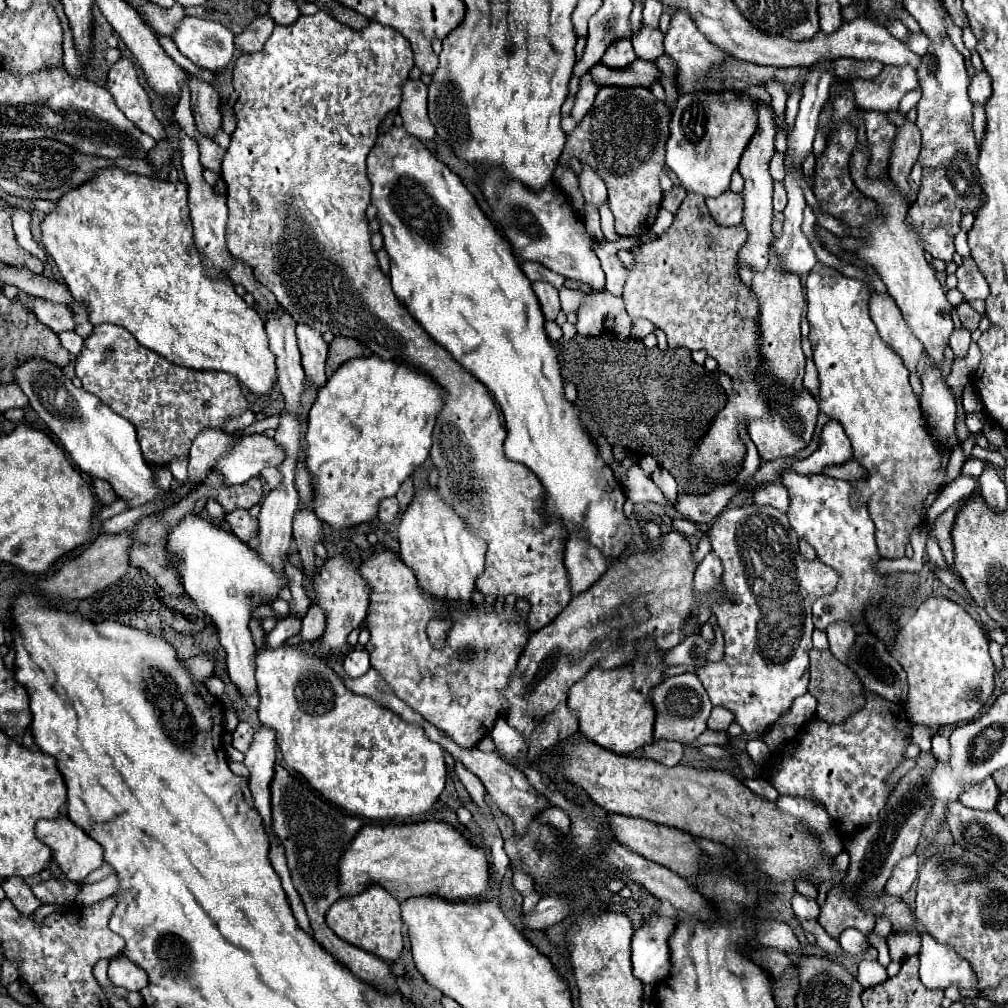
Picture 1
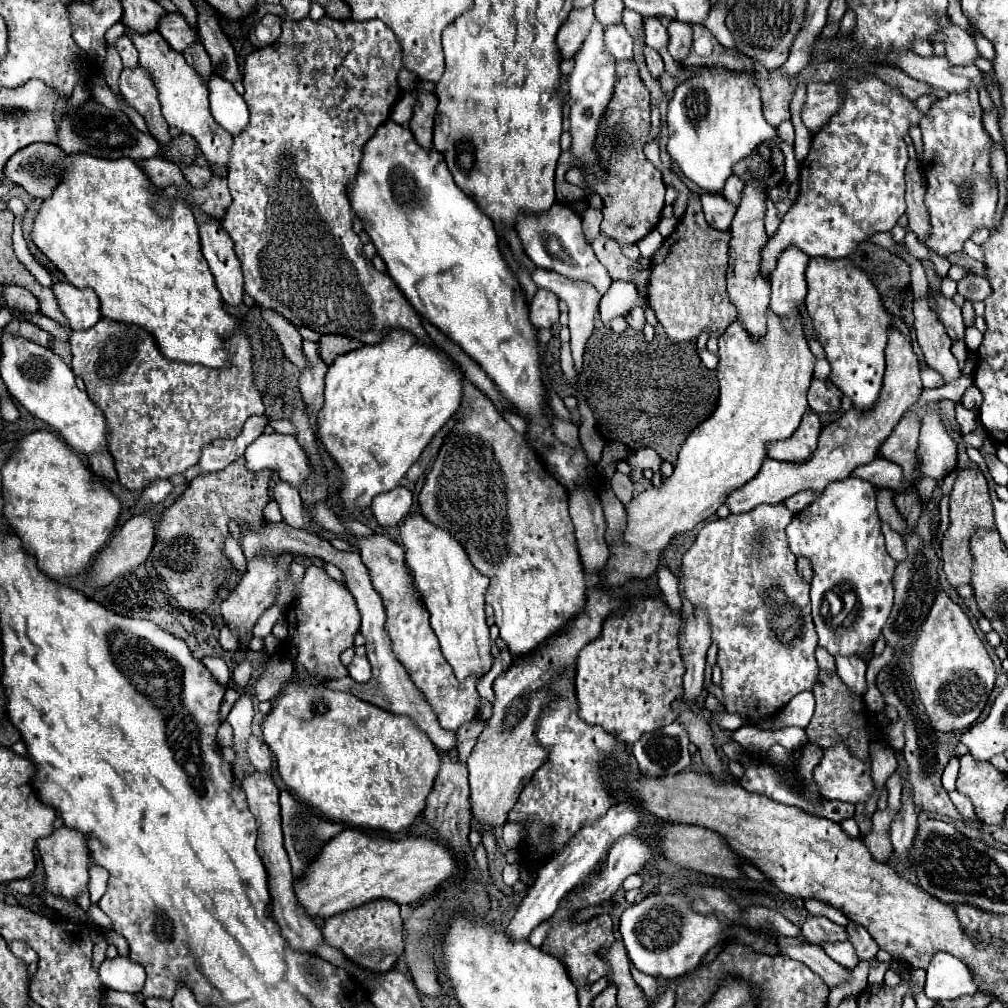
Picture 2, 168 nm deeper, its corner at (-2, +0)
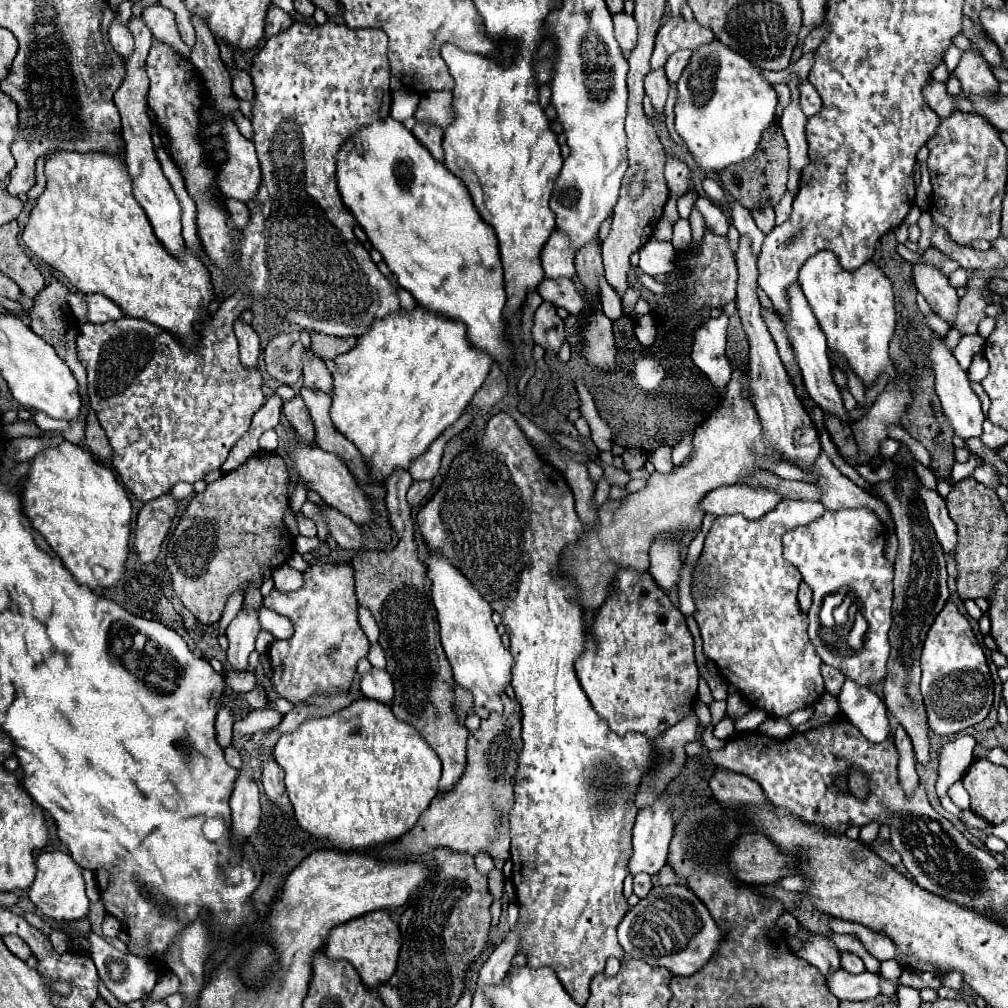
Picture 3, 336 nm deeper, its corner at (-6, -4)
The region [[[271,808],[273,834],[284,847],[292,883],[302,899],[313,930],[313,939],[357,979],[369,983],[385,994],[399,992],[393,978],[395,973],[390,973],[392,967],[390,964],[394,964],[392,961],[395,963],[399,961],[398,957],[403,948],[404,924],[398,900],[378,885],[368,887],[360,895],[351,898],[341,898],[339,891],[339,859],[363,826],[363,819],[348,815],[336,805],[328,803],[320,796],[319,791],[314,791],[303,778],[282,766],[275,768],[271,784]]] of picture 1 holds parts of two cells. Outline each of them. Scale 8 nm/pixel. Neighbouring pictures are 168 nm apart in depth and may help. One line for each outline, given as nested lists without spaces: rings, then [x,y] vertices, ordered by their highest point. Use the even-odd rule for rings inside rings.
[[[282,766],[275,768],[274,780],[271,784],[271,808],[273,834],[284,847],[292,883],[302,899],[313,930],[313,939],[341,966],[350,970],[357,979],[369,983],[385,994],[399,992],[393,978],[395,973],[390,973],[392,967],[390,963],[343,941],[330,927],[327,927],[325,921],[328,909],[341,898],[339,859],[363,826],[363,819],[348,815],[336,805],[328,803],[320,796],[319,791],[314,791],[303,778]]]
[[[373,885],[360,895],[338,899],[328,909],[325,921],[327,927],[330,927],[337,937],[350,945],[372,953],[390,964],[394,964],[392,961],[395,963],[399,961],[398,957],[403,948],[404,924],[398,900],[386,889]]]

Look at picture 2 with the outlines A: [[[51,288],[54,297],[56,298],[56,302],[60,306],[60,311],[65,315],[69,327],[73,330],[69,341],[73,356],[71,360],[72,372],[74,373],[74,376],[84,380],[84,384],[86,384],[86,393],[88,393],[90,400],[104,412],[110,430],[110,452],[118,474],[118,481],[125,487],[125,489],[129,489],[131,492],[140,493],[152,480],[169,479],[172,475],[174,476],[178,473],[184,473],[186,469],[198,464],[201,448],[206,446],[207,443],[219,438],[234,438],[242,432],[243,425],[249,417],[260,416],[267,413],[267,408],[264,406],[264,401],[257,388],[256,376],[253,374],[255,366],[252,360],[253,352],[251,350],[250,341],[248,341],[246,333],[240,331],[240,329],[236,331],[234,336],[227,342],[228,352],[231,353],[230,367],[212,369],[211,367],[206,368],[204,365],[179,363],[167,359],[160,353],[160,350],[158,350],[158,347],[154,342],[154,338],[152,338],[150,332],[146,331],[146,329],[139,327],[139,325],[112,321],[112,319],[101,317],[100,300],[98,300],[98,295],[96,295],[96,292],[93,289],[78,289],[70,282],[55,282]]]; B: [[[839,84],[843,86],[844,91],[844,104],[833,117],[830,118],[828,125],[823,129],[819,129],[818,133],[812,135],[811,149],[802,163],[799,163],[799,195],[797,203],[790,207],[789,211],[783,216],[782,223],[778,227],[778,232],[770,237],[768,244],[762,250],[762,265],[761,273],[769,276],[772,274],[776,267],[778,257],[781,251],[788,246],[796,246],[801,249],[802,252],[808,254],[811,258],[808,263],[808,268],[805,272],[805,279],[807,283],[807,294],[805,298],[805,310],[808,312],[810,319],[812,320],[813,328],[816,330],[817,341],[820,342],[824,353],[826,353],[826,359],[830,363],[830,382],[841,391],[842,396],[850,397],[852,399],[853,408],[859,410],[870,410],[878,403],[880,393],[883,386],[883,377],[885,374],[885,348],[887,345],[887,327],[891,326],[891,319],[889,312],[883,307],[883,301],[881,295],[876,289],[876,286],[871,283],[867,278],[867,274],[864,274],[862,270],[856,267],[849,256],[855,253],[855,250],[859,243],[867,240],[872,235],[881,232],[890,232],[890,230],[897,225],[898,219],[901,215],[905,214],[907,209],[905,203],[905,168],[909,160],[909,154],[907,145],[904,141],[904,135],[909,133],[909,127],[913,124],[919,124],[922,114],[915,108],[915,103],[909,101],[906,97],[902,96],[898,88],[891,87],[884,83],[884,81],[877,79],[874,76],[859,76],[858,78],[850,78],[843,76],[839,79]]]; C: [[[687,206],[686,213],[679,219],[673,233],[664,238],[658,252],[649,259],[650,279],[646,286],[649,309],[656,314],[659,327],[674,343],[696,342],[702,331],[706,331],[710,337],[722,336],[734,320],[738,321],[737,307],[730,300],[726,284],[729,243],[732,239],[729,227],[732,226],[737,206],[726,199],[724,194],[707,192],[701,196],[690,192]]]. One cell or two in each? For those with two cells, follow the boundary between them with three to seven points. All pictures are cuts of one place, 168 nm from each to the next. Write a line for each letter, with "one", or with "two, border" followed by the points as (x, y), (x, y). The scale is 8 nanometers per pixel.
A: two, border (101, 317), (85, 330), (73, 330)
B: two, border (810, 257), (830, 258), (849, 257)
C: two, border (701, 196), (700, 202), (705, 220), (711, 226), (728, 230)

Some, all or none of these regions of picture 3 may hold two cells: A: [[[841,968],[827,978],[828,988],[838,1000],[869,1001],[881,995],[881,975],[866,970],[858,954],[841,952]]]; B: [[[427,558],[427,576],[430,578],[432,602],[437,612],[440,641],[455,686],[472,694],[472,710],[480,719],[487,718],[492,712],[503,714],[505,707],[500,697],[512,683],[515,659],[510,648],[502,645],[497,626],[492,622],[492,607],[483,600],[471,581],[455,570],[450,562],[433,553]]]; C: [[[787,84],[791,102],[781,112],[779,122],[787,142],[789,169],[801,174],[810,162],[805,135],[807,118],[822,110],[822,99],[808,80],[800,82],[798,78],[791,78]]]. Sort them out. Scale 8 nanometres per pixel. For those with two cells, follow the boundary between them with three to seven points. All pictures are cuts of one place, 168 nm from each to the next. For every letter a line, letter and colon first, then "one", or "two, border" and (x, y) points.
A: two, border (840, 968), (854, 973), (866, 970)
B: one
C: two, border (800, 82), (797, 85), (798, 106), (807, 117)

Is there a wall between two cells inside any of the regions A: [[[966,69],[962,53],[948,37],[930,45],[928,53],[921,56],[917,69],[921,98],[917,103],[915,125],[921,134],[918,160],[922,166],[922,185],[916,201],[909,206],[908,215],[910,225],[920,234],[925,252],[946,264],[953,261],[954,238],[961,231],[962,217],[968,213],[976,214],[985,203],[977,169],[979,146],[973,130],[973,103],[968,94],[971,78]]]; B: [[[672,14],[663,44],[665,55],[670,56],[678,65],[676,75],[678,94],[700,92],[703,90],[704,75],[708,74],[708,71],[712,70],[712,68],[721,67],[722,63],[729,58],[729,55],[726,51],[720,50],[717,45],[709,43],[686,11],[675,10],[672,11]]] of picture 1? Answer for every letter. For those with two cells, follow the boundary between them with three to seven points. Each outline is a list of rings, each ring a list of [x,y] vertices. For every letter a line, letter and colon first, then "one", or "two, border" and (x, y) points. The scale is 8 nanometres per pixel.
A: one
B: one

